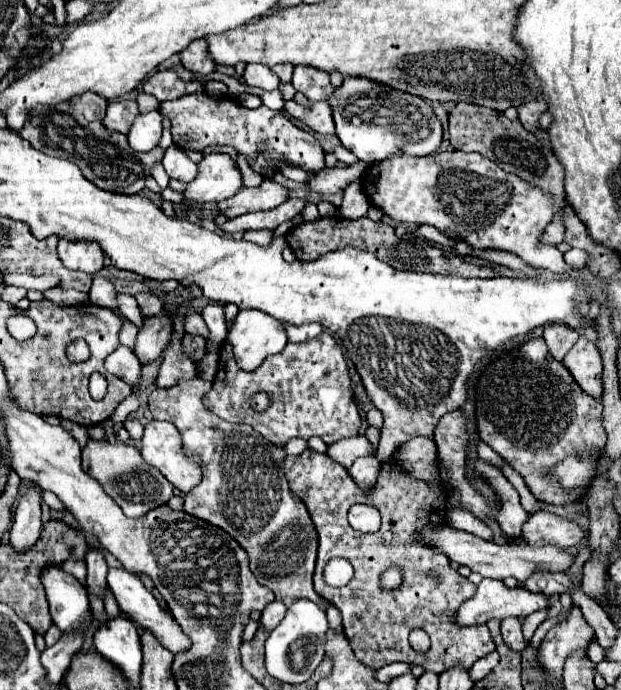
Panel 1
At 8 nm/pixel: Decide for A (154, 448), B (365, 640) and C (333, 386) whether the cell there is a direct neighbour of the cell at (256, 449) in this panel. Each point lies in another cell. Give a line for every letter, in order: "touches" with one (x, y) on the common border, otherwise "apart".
A: touches (184, 450)
B: touches (311, 520)
C: touches (236, 423)

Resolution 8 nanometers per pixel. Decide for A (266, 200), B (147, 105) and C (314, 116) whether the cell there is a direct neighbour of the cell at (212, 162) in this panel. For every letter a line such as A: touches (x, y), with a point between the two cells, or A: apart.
A: touches (231, 196)
B: apart
C: apart

